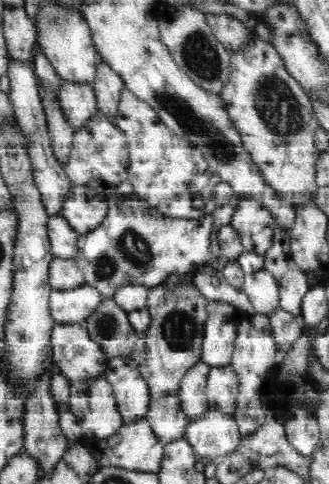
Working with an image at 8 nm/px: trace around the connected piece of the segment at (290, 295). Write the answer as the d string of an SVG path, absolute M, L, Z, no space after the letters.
M275 227L273 245L264 257L264 269L271 272L279 284L279 308L301 316L302 301L313 280L293 260L290 245L290 230Z

